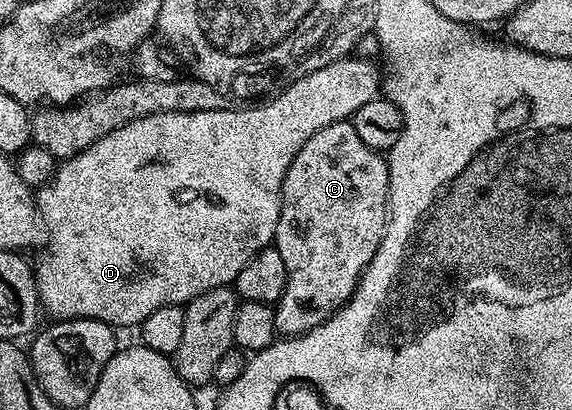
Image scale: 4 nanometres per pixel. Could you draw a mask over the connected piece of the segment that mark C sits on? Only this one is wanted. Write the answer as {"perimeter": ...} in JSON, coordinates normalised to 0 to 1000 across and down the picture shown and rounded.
{"perimeter":[[[589,293],[580,298],[580,307],[566,307],[566,317],[552,317],[552,327],[545,327],[545,337],[538,337],[538,346],[531,346],[531,356],[524,356],[524,376],[517,376],[517,385],[510,385],[510,405],[503,405],[503,424],[497,424],[497,444],[493,446],[493,510],[490,512],[490,532],[483,541],[483,571],[479,573],[477,602],[490,610],[490,629],[497,629],[497,659],[503,659],[503,688],[497,698],[497,717],[477,744],[479,773],[483,776],[483,812],[488,822],[505,824],[509,820],[528,820],[538,805],[545,805],[552,795],[559,795],[579,771],[586,756],[598,749],[612,732],[612,720],[619,715],[619,700],[626,693],[633,661],[643,649],[643,639],[650,639],[650,629],[657,620],[657,610],[668,588],[668,573],[675,566],[675,529],[678,524],[678,500],[682,495],[682,437],[678,434],[678,405],[675,402],[677,383],[664,371],[652,371],[643,356],[636,356],[636,346],[629,346],[629,327],[622,327],[617,300],[612,293]]]}

